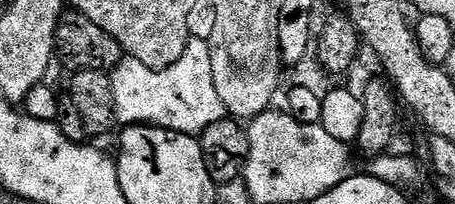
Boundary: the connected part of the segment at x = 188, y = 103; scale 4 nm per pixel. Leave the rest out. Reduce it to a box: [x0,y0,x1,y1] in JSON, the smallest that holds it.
[110,38,225,137]

